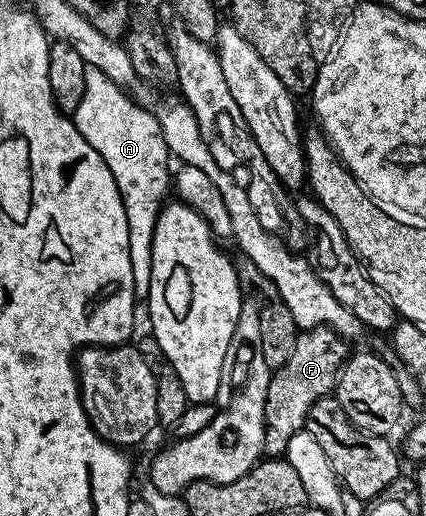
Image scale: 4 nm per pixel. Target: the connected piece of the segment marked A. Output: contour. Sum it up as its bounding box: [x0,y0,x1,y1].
[72,69,172,304]

